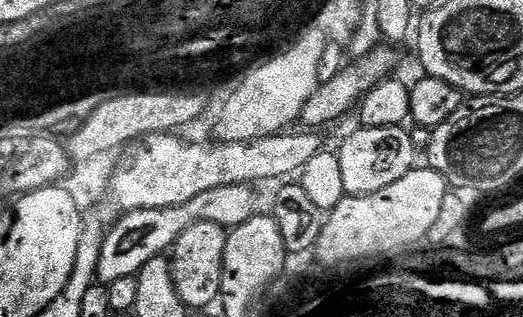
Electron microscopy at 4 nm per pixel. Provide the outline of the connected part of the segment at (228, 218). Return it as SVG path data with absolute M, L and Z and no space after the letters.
M248 183L223 185L219 189L207 189L199 193L199 197L191 197L191 201L183 201L183 205L171 205L163 209L135 209L124 212L113 228L109 227L102 241L102 252L99 253L96 278L108 285L119 281L119 277L131 277L147 265L147 261L160 259L173 248L179 237L193 223L211 223L226 229L243 225L258 210L257 195Z

